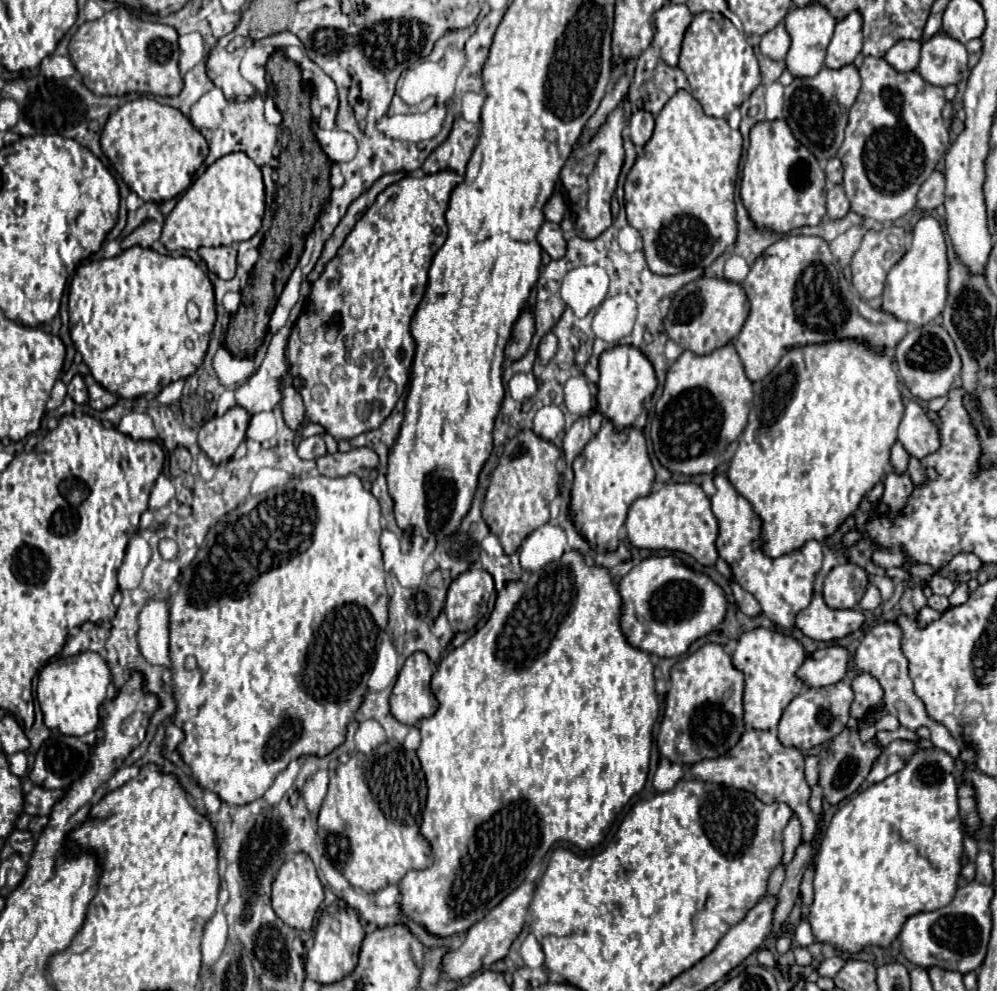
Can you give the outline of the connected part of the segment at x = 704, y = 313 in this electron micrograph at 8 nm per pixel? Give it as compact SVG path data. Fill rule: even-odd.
M699 278L683 286L671 302L671 308L663 320L669 340L691 350L695 356L707 356L713 350L729 344L743 328L749 316L749 300L741 284L727 282L723 278Z

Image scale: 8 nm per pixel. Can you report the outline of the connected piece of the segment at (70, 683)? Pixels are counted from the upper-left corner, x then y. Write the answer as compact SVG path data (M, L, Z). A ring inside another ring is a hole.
M81 652L67 658L57 658L49 662L37 684L37 700L49 728L59 728L65 736L85 736L99 724L99 706L107 698L107 686L113 676L107 662L97 652Z

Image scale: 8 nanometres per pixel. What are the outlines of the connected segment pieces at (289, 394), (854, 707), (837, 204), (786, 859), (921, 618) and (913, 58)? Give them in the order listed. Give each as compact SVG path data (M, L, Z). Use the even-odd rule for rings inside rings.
M285 382L281 392L283 392L283 400L281 400L283 416L285 416L285 422L293 428L293 424L295 424L295 410L303 410L303 400L301 400L297 388L291 382Z
M855 676L851 686L855 692L855 700L851 704L851 716L861 720L879 704L883 692L881 692L879 682L873 680L871 676Z
M829 186L827 190L827 218L839 220L839 216L847 216L849 200L841 186Z
M793 816L783 832L783 866L787 866L793 856L795 856L795 850L797 846L801 844L801 824L799 820Z
M923 606L919 612L917 612L917 616L915 616L915 622L917 622L917 626L919 628L925 628L929 622L933 622L933 620L937 620L941 614L937 612L937 610L933 610L931 606Z
M899 40L887 54L885 60L897 72L915 72L919 66L919 48L921 44L915 40Z

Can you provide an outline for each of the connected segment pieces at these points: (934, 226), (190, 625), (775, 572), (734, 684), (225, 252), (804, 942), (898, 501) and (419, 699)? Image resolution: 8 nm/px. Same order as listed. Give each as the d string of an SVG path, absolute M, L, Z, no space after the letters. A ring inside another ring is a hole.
M923 216L913 228L913 242L907 254L887 274L883 290L883 312L891 312L897 320L913 326L923 326L935 320L947 300L947 248L939 222L933 216Z
M317 474L317 476L297 476L297 478L291 478L287 484L279 486L279 488L273 488L273 490L269 490L269 492L261 494L259 498L253 498L253 500L249 500L249 502L245 502L245 504L247 504L249 508L245 508L245 514L241 514L241 516L245 516L245 518L241 518L241 520L253 520L253 522L251 522L251 528L249 528L249 526L247 526L247 528L229 528L229 514L227 514L223 520L219 520L217 524L213 524L211 530L209 530L209 534L207 534L207 538L205 538L205 542L203 542L203 546L199 548L195 560L193 560L185 570L181 570L181 580L177 582L177 592L173 592L173 594L169 596L169 630L171 630L171 644L169 644L171 666L169 666L169 670L171 670L171 678L173 678L171 694L173 694L175 704L177 704L177 710L175 710L175 714L171 716L171 720L173 720L173 724L179 726L179 728L183 730L183 734L185 734L183 742L177 746L177 752L181 754L183 762L189 764L191 776L197 780L197 784L199 784L203 790L213 790L223 802L229 802L231 806L245 806L245 804L249 804L251 800L261 798L261 796L265 794L265 790L273 784L275 776L277 776L279 772L283 772L283 768L287 768L287 764L289 764L291 760L297 760L299 756L319 756L319 758L323 758L323 756L331 754L335 748L339 748L339 746L345 742L347 726L349 726L351 720L355 718L355 714L357 714L357 710L361 708L361 704L363 704L363 700L365 700L365 694L367 694L367 680L369 680L369 676L371 676L371 672L373 672L375 658L377 658L377 652L375 652L375 648L377 648L377 638L379 638L379 632L383 630L383 626L387 626L387 602L389 602L389 598L387 598L387 586L385 586L385 568L383 568L383 558L381 558L381 550L379 550L379 536L381 536L381 510L379 510L379 502L375 500L375 496L373 496L371 492L367 492L367 490L363 488L363 484L361 484L361 480L359 480L357 476L353 476L353 474L343 476L343 478L327 478L327 476L321 476L321 474ZM185 661L197 661L197 665L194 668L187 668Z
M725 474L715 476L717 494L711 498L713 514L719 520L719 538L717 538L717 550L719 558L723 558L731 570L733 578L739 582L739 586L747 592L751 592L757 602L763 608L763 614L781 626L783 630L795 628L795 616L811 604L813 598L813 586L817 580L817 574L821 572L823 562L823 546L815 540L809 540L801 550L795 550L791 554L779 556L779 558L767 558L763 556L759 548L759 532L761 522L757 514L753 512L751 504L735 492L735 488L729 484Z
M705 644L685 660L677 662L671 668L671 688L665 696L665 712L661 720L661 730L657 736L659 752L681 766L691 766L705 758L723 756L731 750L741 734L743 734L743 674L731 664L731 658L725 654L723 646L719 644Z
M217 246L217 248L199 248L199 256L205 260L209 272L215 272L221 280L231 280L237 268L237 246Z
M803 918L803 922L797 926L797 930L795 930L795 944L797 946L803 946L803 948L807 948L809 944L813 944L813 934L811 934L811 926L807 924L807 920Z
M893 470L887 472L887 476L883 478L883 486L885 486L883 500L885 500L885 504L887 504L893 512L897 512L897 510L901 510L901 508L905 506L907 496L909 496L911 490L913 490L913 482L911 482L909 474L907 474L907 472L897 474L897 472L893 472Z
M415 652L405 660L391 692L391 714L399 722L415 726L421 718L435 714L437 700L429 688L431 676L433 664L425 652Z

